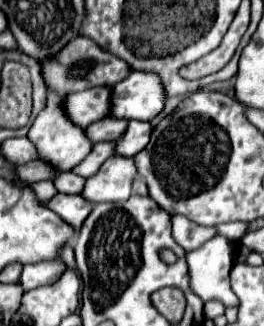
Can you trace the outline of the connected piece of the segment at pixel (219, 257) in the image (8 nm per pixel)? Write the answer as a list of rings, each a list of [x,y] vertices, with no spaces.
[[[222,235],[212,237],[210,241],[206,241],[200,249],[196,251],[188,251],[186,253],[186,261],[188,261],[188,275],[190,275],[190,289],[192,293],[196,293],[202,301],[220,301],[224,307],[238,307],[238,297],[232,293],[230,289],[230,269],[234,265],[234,255],[238,253],[240,243],[230,241]]]

